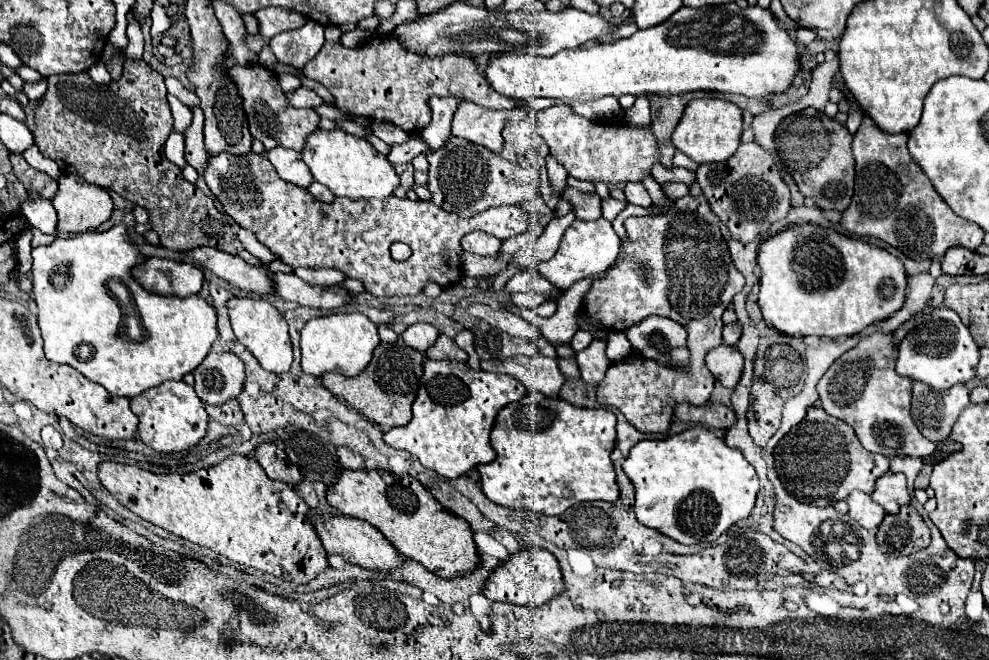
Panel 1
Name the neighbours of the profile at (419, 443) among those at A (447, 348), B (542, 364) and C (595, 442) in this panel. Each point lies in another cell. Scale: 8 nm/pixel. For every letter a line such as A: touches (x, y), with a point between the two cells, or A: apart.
A: touches (447, 360)
B: touches (508, 375)
C: touches (492, 428)

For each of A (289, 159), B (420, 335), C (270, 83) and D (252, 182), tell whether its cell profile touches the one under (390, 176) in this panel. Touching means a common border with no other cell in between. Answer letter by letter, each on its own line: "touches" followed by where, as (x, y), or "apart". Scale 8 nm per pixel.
A: touches (308, 166)
B: apart
C: touches (307, 139)
D: touches (364, 199)

